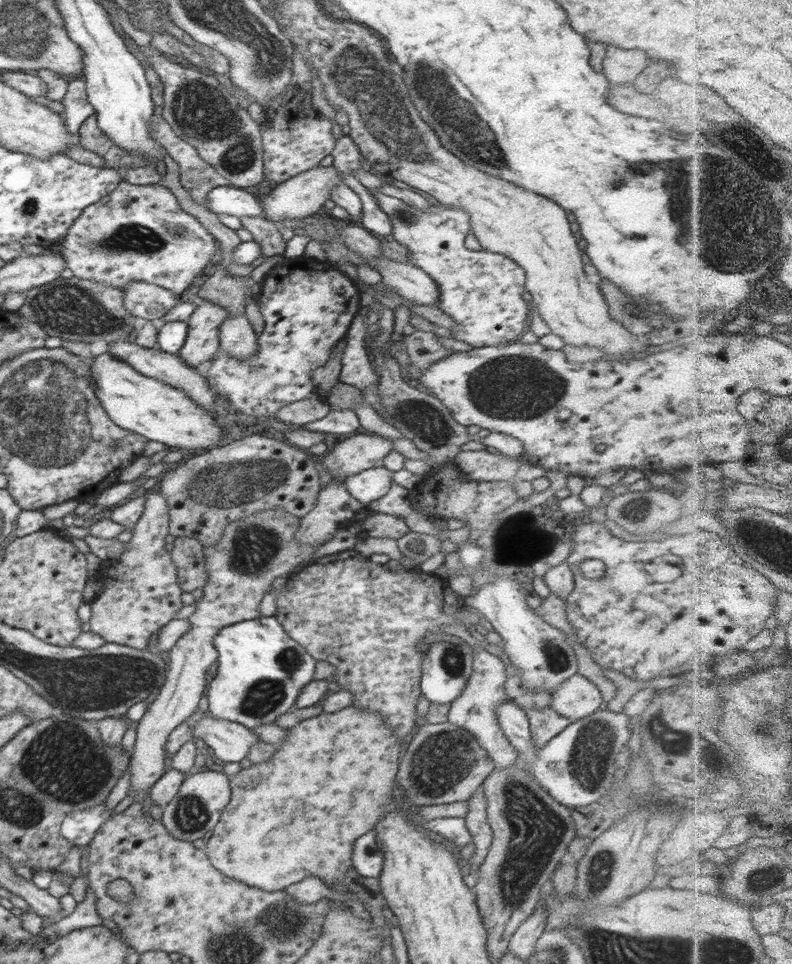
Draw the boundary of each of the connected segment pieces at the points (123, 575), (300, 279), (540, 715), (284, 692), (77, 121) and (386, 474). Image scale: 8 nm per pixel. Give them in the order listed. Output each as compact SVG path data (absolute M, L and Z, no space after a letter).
M157 489L151 490L145 499L145 509L142 517L136 522L134 534L126 543L126 554L108 560L102 568L106 576L118 580L118 592L114 596L106 596L110 604L90 602L92 632L101 636L108 643L122 644L127 647L143 650L154 632L176 617L183 607L181 600L183 592L178 585L177 571L171 554L165 550L165 537L169 534L169 506L167 500Z
M301 255L286 258L286 261L273 269L264 277L260 292L260 311L266 321L265 332L257 337L257 352L245 360L236 360L220 348L214 359L201 367L201 374L207 378L212 390L226 396L236 410L242 410L250 416L260 416L264 420L276 419L275 414L283 406L304 400L308 397L320 397L310 372L318 366L328 363L332 349L346 338L353 318L361 307L361 290L343 271L332 263L320 263Z
M551 707L537 708L536 710L531 708L526 710L526 712L529 720L531 740L533 740L533 744L537 748L542 748L544 744L547 744L559 732L562 732L569 724L576 721L560 716Z
M262 615L222 628L214 637L213 645L217 650L216 675L211 679L205 694L208 697L208 712L214 718L237 722L249 729L273 724L282 713L294 708L302 689L314 679L317 661L301 644L286 634L275 616Z
M79 76L67 85L67 92L60 102L64 106L62 113L64 124L72 134L78 135L82 122L95 115L94 108L88 102L83 76Z
M380 464L349 476L344 487L358 502L368 506L389 491L392 480L392 471Z

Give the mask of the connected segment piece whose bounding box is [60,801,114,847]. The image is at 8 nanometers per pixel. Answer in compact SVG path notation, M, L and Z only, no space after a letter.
M104 801L102 805L86 809L86 811L71 812L63 818L60 834L72 842L72 844L83 847L94 838L96 831L106 822L106 819L112 814L112 811L114 811L114 809L108 810L106 801Z

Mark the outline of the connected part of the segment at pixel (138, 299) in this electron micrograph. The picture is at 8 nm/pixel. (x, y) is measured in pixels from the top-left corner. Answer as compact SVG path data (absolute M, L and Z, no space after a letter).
M131 282L125 288L124 308L137 318L146 322L162 318L171 308L177 305L172 291L146 282Z

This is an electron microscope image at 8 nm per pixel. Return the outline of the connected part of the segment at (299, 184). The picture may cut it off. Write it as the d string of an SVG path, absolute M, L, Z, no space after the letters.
M316 166L307 170L307 172L302 172L290 178L290 180L286 180L286 182L282 182L282 184L277 184L268 196L260 198L263 212L265 212L265 219L276 222L312 216L320 208L323 208L324 202L330 199L331 192L334 192L334 188L338 188L340 184L344 184L343 178L334 166Z

